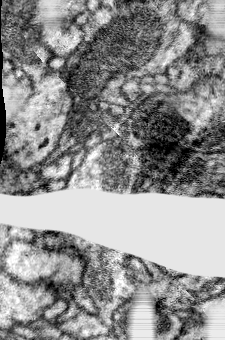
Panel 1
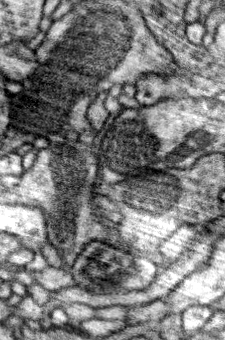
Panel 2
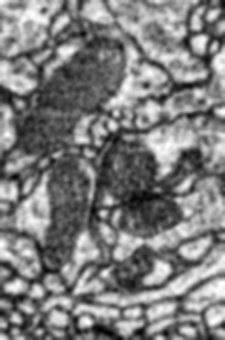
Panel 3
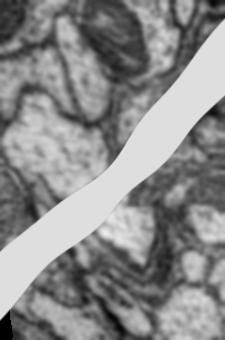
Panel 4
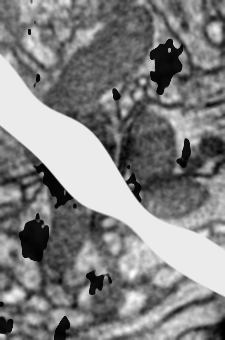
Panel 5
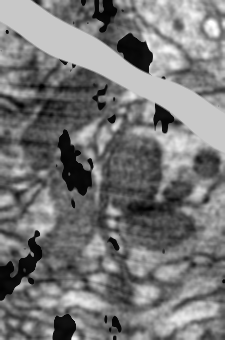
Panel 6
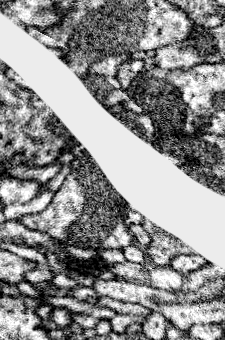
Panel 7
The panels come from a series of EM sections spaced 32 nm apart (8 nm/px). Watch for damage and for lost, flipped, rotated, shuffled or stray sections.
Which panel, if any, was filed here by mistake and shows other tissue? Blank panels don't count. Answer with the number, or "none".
4

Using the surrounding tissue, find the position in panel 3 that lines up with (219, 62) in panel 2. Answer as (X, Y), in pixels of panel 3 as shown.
(220, 73)

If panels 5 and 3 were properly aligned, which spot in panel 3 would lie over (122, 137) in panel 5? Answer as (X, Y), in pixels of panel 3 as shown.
(97, 166)

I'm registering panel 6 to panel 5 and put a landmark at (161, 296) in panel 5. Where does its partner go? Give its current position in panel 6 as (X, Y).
(170, 290)

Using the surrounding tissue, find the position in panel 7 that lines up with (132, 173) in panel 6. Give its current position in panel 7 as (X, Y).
(161, 106)

